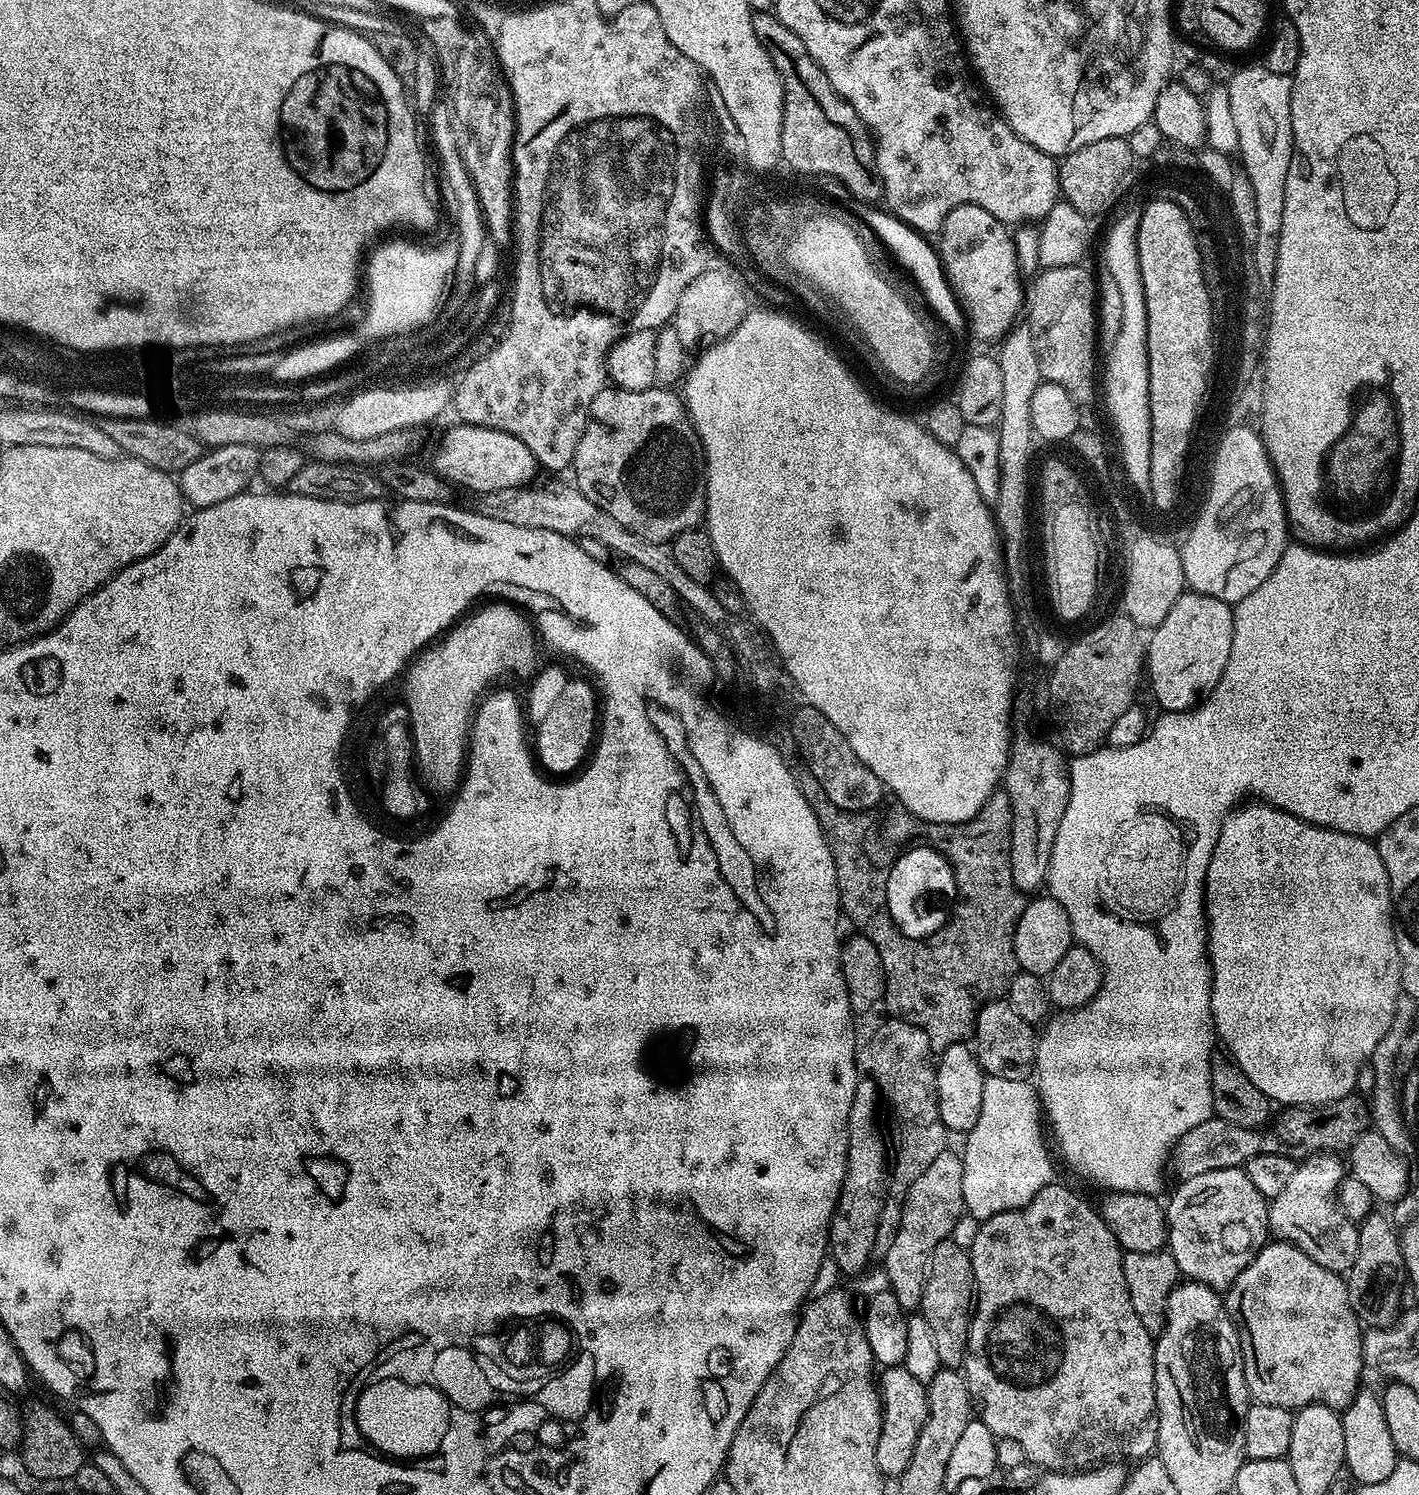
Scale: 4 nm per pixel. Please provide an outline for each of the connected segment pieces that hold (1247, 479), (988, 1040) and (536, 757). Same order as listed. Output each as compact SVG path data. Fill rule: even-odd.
M1215 460L1210 465L1210 472L1212 485L1208 488L1204 509L1194 526L1186 532L1191 539L1186 540L1187 556L1181 557L1184 582L1193 592L1234 606L1246 598L1246 594L1254 594L1254 590L1270 578L1274 566L1278 566L1278 558L1282 558L1290 543L1288 513L1284 511L1284 494L1280 491L1280 482L1272 469L1271 460Z
M1007 999L990 1000L980 1009L976 1016L975 1040L976 1061L988 1076L1028 1080L1033 1075L1036 1067L1037 1029L1018 1018L1018 1014L1014 1014L1014 1010L1008 1005Z
M558 660L558 666L562 670L562 688L550 708L546 710L544 716L532 718L525 708L520 709L520 729L524 737L526 755L537 770L570 770L576 768L578 774L582 776L590 766L588 762L597 760L599 750L603 744L605 728L594 724L594 706L590 698L590 668L586 668L585 661L580 664L574 680L570 680L570 674L562 662Z

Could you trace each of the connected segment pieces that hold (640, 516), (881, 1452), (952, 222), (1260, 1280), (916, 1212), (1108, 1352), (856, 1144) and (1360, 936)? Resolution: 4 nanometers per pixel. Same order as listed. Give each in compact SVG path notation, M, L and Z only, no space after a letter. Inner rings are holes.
M605 386L596 395L594 402L590 402L590 419L582 438L578 442L571 466L571 471L576 472L575 487L579 488L582 495L590 498L590 502L594 502L594 506L606 510L606 514L610 514L610 518L622 522L622 526L626 526L626 530L630 530L644 540L649 540L655 544L668 544L683 532L699 529L708 511L708 463L704 460L704 447L700 441L700 436L696 433L695 426L692 424L692 419L688 417L688 409L683 399L677 393L675 396L672 392L675 391L664 386L653 386L641 392Z
M885 1367L880 1373L878 1384L882 1389L882 1411L878 1450L874 1450L874 1458L878 1462L881 1476L899 1478L906 1466L910 1466L914 1442L918 1442L918 1434L922 1434L922 1426L928 1417L928 1390L906 1367Z
M967 204L946 214L938 239L944 273L953 292L962 301L971 335L980 340L1003 341L1013 331L1016 315L1019 312L1021 315L1026 304L1026 288L1020 285L1020 264L1016 261L1016 241L1009 225L982 210L982 206Z
M1269 1242L1256 1253L1250 1266L1238 1274L1223 1302L1240 1336L1244 1381L1248 1395L1255 1403L1289 1410L1299 1410L1309 1404L1324 1404L1335 1410L1348 1407L1361 1387L1360 1372L1365 1371L1364 1337L1360 1320L1350 1306L1348 1286L1341 1273L1318 1266L1314 1258L1302 1254L1302 1250L1293 1244Z
M945 1150L930 1162L924 1178L912 1188L903 1227L893 1244L892 1253L882 1261L884 1272L888 1275L887 1287L905 1310L919 1309L923 1298L926 1269L935 1246L943 1239L953 1235L960 1215L965 1215L964 1201L960 1199L960 1166L964 1163L959 1151Z
M1053 1182L1046 1185L1042 1190L1038 1190L1038 1194L1034 1194L1034 1198L1024 1208L1015 1208L1014 1210L1003 1212L1002 1214L994 1214L990 1219L983 1221L977 1228L980 1229L977 1230L976 1237L972 1240L972 1246L970 1245L970 1255L973 1264L973 1282L975 1284L974 1311L971 1313L971 1324L968 1334L968 1353L964 1356L962 1375L964 1379L968 1381L971 1395L978 1401L978 1412L983 1419L984 1425L986 1425L987 1428L991 1430L992 1435L997 1438L1014 1438L1014 1442L1021 1444L1025 1457L1027 1457L1031 1463L1033 1460L1034 1463L1041 1464L1041 1469L1047 1470L1049 1473L1074 1473L1077 1470L1090 1469L1093 1466L1099 1465L1101 1462L1111 1461L1113 1458L1122 1458L1118 1456L1136 1456L1135 1458L1147 1457L1156 1447L1156 1435L1158 1434L1158 1417L1156 1417L1156 1345L1154 1343L1153 1333L1148 1332L1146 1326L1142 1326L1142 1318L1138 1318L1138 1314L1134 1314L1134 1302L1130 1302L1130 1290L1126 1290L1124 1252L1120 1247L1120 1243L1114 1238L1114 1234L1110 1234L1103 1215L1101 1215L1097 1209L1095 1212L1078 1193L1071 1192L1066 1185Z
M871 1078L857 1079L854 1102L848 1119L848 1153L846 1174L832 1225L828 1227L830 1259L840 1267L841 1273L860 1272L873 1259L874 1238L878 1218L882 1214L884 1197L890 1179L890 1148L884 1145L880 1124L876 1121L876 1103L881 1103L879 1088Z
M1252 802L1249 808L1240 806L1235 809L1220 825L1218 842L1214 846L1214 854L1210 858L1210 866L1206 870L1204 879L1204 911L1206 913L1206 927L1208 930L1208 959L1212 966L1212 1022L1216 1030L1219 1043L1226 1049L1228 1055L1245 1072L1247 1078L1253 1082L1268 1097L1269 1100L1280 1106L1319 1106L1340 1100L1343 1096L1353 1095L1355 1078L1358 1066L1369 1060L1369 1056L1375 1047L1383 1039L1390 1028L1391 1019L1395 1012L1395 1002L1402 993L1400 987L1400 959L1398 958L1398 946L1396 945L1396 929L1394 927L1394 909L1392 906L1392 891L1386 874L1386 866L1380 857L1379 847L1371 839L1362 836L1351 836L1345 832L1335 832L1333 828L1320 828L1316 824L1308 824L1289 812L1280 808L1273 808L1263 802Z

